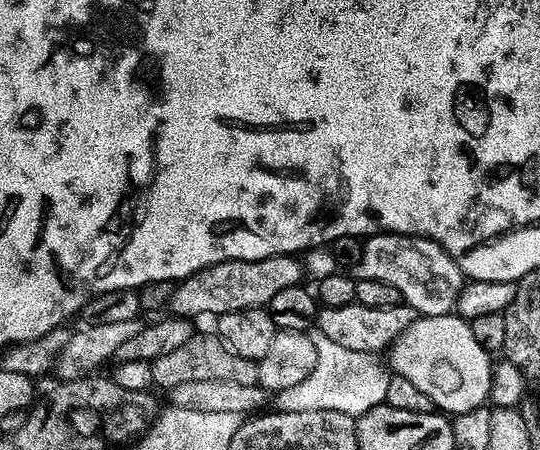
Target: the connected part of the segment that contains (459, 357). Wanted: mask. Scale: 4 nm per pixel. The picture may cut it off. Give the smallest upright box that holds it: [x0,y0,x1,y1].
[390,313,492,416]

